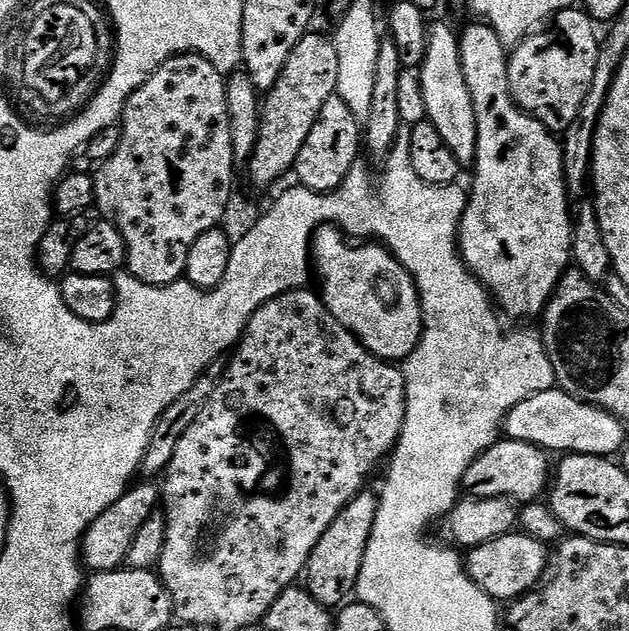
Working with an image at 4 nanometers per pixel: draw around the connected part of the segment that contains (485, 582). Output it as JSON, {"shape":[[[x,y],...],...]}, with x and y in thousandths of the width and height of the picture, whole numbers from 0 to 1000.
{"shape":[[[831,845],[800,848],[763,867],[749,868],[741,880],[744,913],[779,945],[800,952],[819,952],[854,935],[852,922],[865,911],[865,903],[874,899],[874,873],[863,861],[841,853]]]}

